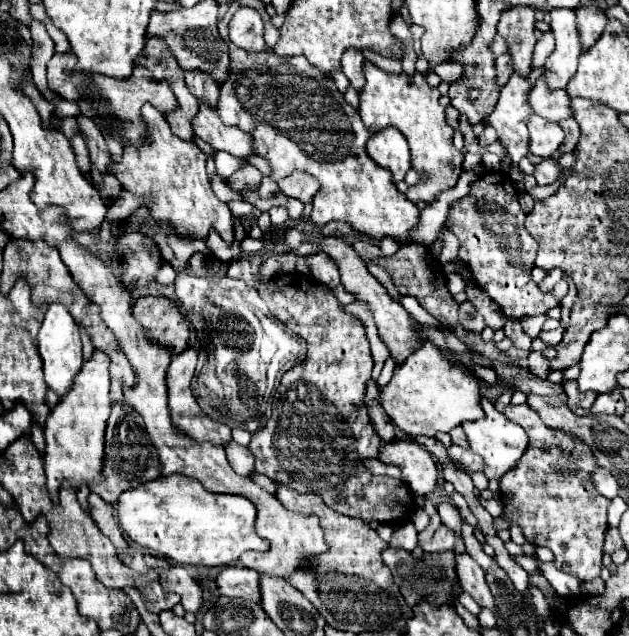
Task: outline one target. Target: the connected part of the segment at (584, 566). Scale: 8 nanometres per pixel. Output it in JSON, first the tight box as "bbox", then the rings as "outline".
{"bbox":[499,404,609,582],"outline":[[[527,404],[505,408],[505,416],[521,424],[529,436],[531,446],[523,454],[523,462],[511,474],[499,480],[501,502],[505,506],[505,516],[511,524],[517,524],[527,542],[535,546],[547,546],[555,554],[555,566],[567,574],[589,582],[601,572],[603,538],[607,532],[607,506],[609,500],[603,498],[591,486],[591,472],[597,468],[589,464],[589,450],[583,442],[559,434],[539,422],[539,418],[521,422],[519,414],[535,414]]]}

